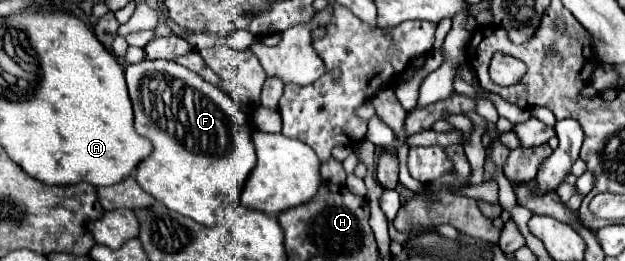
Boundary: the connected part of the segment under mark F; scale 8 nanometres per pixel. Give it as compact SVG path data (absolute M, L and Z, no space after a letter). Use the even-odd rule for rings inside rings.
M142 60L130 64L126 82L134 106L136 132L150 138L154 146L152 156L136 170L136 182L166 208L204 226L214 226L223 217L224 204L239 201L244 184L256 166L252 130L242 128L248 122L246 114L236 108L234 100L224 90L204 82L200 76L172 60ZM154 72L162 74L168 82L168 94L164 94L164 100L168 98L168 118L162 98L156 100L154 108L152 102L144 102L142 96L142 82ZM134 74L142 76L136 80Z

